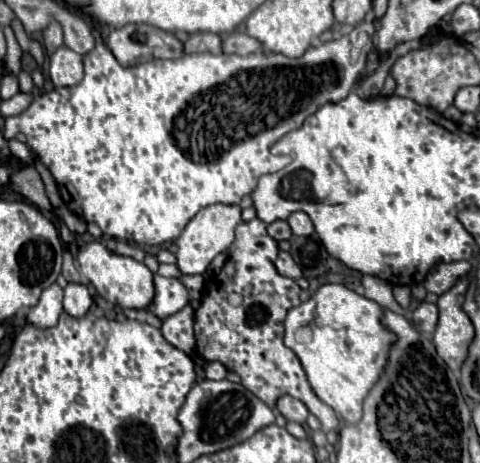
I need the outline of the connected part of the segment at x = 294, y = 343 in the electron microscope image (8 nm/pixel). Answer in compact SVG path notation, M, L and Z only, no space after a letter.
M322 285L308 301L290 309L284 321L284 345L300 359L314 393L346 423L358 423L362 401L378 381L388 347L396 339L380 323L382 307L344 285Z

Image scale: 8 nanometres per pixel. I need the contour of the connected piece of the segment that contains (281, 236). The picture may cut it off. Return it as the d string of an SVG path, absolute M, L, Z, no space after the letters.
M274 221L268 225L268 235L276 241L286 241L292 237L292 231L290 231L290 225L286 221Z

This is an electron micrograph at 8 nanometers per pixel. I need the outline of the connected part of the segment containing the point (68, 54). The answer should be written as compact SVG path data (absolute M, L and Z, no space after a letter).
M60 47L50 55L50 79L56 87L70 87L78 85L84 75L82 55L70 51L68 47Z

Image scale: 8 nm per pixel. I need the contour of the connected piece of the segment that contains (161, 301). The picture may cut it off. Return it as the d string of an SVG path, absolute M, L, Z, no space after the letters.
M154 275L154 283L156 283L156 295L148 311L154 313L160 321L164 321L164 317L170 317L186 307L188 289L178 279Z

